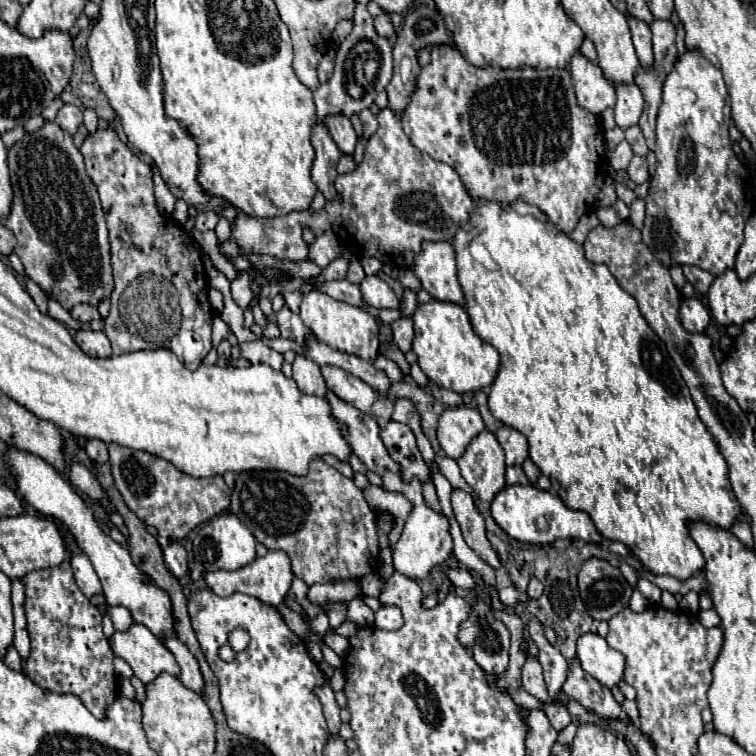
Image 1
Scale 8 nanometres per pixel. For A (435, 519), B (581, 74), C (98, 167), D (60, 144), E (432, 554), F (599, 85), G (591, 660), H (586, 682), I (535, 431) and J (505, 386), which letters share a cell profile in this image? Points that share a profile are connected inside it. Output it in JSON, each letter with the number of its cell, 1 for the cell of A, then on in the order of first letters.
{"A":1,"B":2,"C":3,"D":4,"E":1,"F":2,"G":5,"H":6,"I":7,"J":7}

